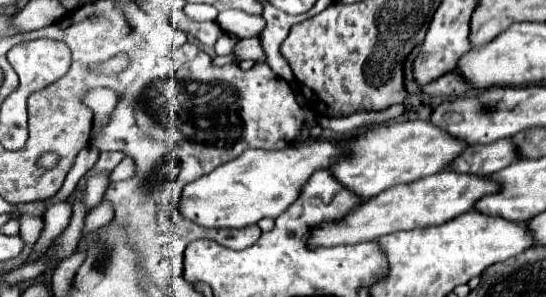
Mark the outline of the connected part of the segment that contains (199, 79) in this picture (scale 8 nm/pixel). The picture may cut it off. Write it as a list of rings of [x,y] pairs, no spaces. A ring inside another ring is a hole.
[[[185,44],[173,50],[171,60],[173,60],[171,78],[161,80],[157,84],[149,84],[145,88],[141,88],[141,80],[137,80],[129,86],[127,94],[119,98],[119,104],[109,120],[113,122],[113,132],[121,136],[125,134],[127,138],[111,138],[109,124],[103,128],[93,126],[91,130],[93,146],[97,146],[99,150],[121,150],[135,160],[137,166],[135,176],[131,176],[129,180],[111,182],[109,188],[105,190],[105,200],[115,210],[115,222],[127,224],[135,232],[131,244],[135,246],[137,252],[141,252],[143,268],[147,274],[153,270],[153,264],[157,264],[163,258],[171,260],[181,256],[187,244],[199,238],[215,240],[231,250],[243,250],[253,242],[257,242],[261,236],[261,228],[257,224],[245,226],[243,230],[207,230],[195,222],[187,222],[187,218],[179,214],[179,198],[183,186],[201,178],[203,174],[213,172],[217,166],[237,158],[247,148],[281,150],[295,144],[301,136],[305,136],[303,132],[305,126],[317,126],[317,116],[307,106],[297,104],[291,86],[283,78],[279,78],[267,64],[255,64],[251,70],[245,72],[237,64],[225,64],[217,68],[211,64],[211,58],[195,44]],[[175,70],[183,70],[181,80],[175,76]]]

